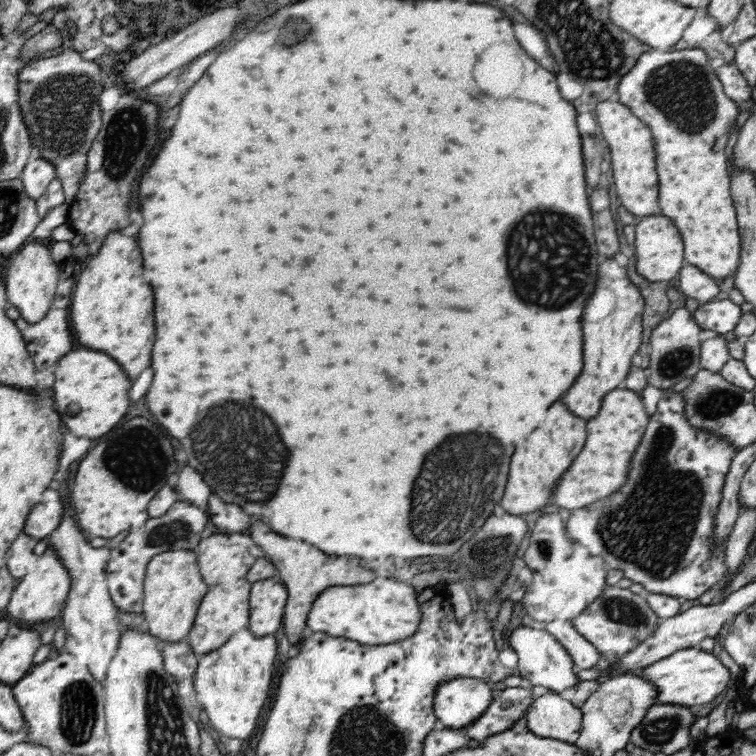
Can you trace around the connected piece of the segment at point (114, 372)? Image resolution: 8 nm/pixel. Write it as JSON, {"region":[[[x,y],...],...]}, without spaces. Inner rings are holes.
{"region":[[[90,348],[70,351],[59,360],[54,375],[53,402],[72,434],[80,438],[100,438],[126,416],[130,408],[128,390],[132,388],[132,382],[122,366],[105,352]]]}

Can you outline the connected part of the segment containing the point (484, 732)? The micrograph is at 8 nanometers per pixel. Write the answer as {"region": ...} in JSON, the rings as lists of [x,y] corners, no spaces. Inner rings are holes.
{"region":[[[527,684],[492,691],[492,704],[488,706],[488,710],[474,724],[462,728],[474,740],[484,741],[514,728],[514,724],[526,715],[534,700],[532,689]]]}

